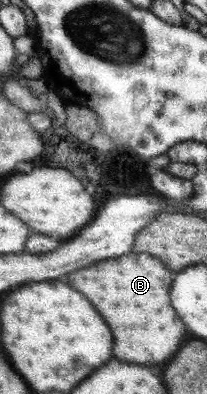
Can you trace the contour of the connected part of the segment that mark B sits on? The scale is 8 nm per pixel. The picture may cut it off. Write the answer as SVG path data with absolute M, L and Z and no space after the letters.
M127 254L117 260L105 260L99 262L95 268L83 268L67 274L65 284L77 288L77 292L81 292L101 314L101 318L113 332L113 356L117 360L125 360L127 364L159 364L163 360L169 360L179 350L185 336L185 328L169 306L171 272L157 258L149 254Z

